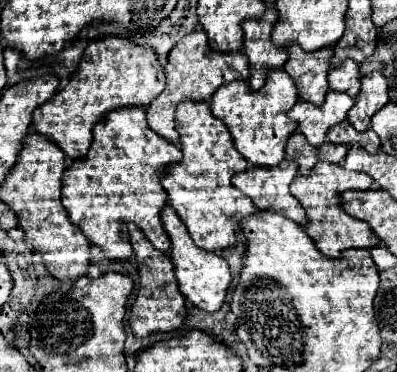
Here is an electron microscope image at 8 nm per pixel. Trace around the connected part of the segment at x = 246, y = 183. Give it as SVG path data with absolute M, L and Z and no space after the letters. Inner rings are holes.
M284 159L276 167L252 167L252 169L246 169L242 173L234 175L232 185L236 189L240 189L246 197L250 197L260 211L276 211L276 213L296 221L298 225L306 225L306 211L298 203L298 199L290 193L290 183L292 183L292 179L296 175L298 175L298 165L294 161L286 161Z

